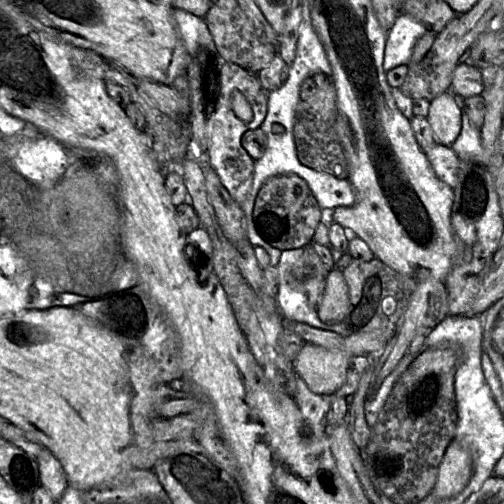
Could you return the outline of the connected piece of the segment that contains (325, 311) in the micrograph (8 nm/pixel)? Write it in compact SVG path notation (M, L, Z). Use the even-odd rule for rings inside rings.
M332 269L327 275L323 296L317 308L318 317L325 323L341 322L347 310L347 284L342 271Z

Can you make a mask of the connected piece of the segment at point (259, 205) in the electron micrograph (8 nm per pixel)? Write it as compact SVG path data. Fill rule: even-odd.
M294 173L269 177L261 186L253 207L251 222L255 233L281 251L305 247L313 242L322 210L307 182Z

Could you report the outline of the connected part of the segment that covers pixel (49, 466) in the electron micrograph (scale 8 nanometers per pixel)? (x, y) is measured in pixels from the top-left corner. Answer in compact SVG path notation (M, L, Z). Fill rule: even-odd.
M41 449L36 455L36 460L41 484L57 502L68 487L66 473L59 460L47 449Z

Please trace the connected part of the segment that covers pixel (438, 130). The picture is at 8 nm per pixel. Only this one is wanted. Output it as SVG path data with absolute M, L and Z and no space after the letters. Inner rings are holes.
M445 92L432 101L427 119L438 143L451 146L462 128L462 104L451 92Z

